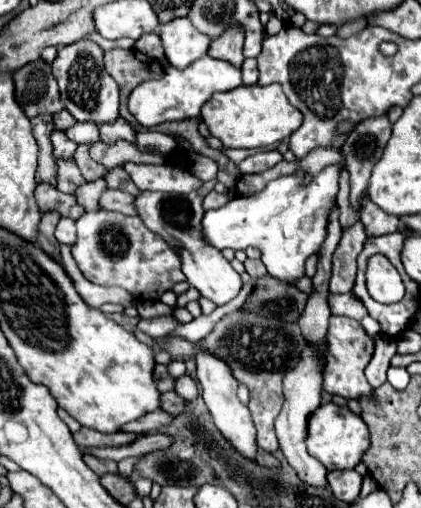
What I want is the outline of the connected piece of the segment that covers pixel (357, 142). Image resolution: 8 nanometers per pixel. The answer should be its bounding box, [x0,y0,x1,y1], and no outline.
[344,115,392,211]

